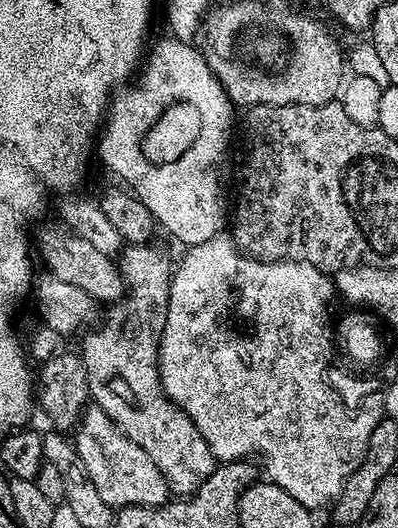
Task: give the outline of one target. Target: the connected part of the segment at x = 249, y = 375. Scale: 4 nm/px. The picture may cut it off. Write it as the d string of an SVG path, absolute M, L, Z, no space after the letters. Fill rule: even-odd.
M227 231L218 233L203 243L190 246L184 253L187 254L177 261L173 269L165 327L159 344L159 378L165 395L177 408L183 409L185 415L189 415L189 419L193 419L205 443L209 443L209 451L213 451L216 462L242 461L259 457L258 464L261 469L263 464L263 469L267 472L264 473L266 480L272 485L281 487L281 491L293 495L293 499L297 499L297 503L301 503L306 509L318 511L325 508L326 510L339 498L345 483L363 462L373 431L381 419L376 414L354 417L344 412L342 396L336 390L325 387L321 379L325 354L327 354L327 336L325 336L327 306L333 301L332 278L324 270L304 261L260 261L257 257L248 257L235 244L234 236Z

